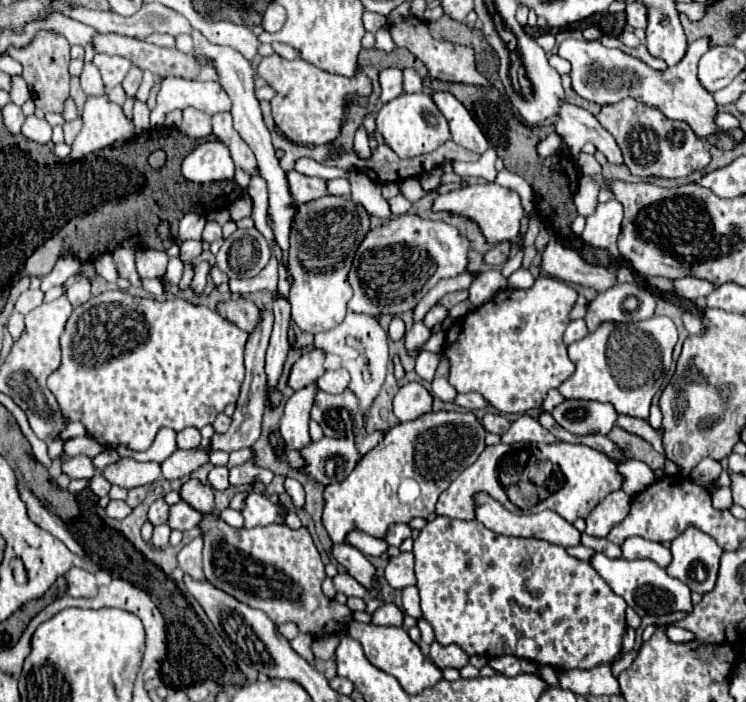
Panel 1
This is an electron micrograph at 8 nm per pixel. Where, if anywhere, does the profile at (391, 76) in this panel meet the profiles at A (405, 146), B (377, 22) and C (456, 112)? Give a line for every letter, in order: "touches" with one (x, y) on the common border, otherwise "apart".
A: touches (392, 99)
B: apart
C: apart

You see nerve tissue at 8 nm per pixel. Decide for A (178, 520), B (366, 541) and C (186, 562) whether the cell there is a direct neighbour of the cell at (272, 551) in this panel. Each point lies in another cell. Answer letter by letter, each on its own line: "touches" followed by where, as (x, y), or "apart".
A: touches (196, 510)
B: apart
C: touches (201, 554)

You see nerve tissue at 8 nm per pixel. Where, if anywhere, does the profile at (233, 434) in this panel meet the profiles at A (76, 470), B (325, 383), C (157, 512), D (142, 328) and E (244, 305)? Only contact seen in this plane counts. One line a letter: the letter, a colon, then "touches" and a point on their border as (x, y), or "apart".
A: apart
B: apart
C: apart
D: touches (244, 368)
E: touches (256, 323)

